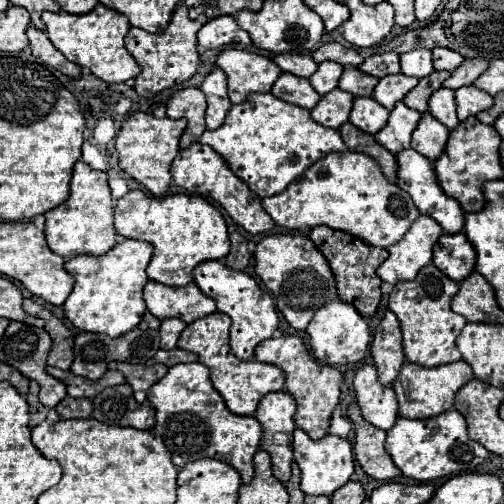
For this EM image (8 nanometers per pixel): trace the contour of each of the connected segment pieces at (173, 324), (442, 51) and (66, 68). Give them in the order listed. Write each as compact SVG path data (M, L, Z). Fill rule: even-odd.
M168 318L168 320L164 320L162 326L160 326L160 338L162 338L160 340L160 348L164 348L164 350L176 348L178 338L180 338L180 332L184 328L186 328L186 324L180 318Z
M434 48L432 54L434 54L434 68L436 70L448 70L448 72L452 72L464 60L458 52L448 50L448 48Z
M28 28L28 40L30 40L30 48L32 48L32 54L44 62L44 64L50 64L54 66L56 70L60 70L62 74L70 76L70 78L78 78L80 76L80 66L72 64L68 58L64 58L56 48L54 44L48 40L48 36L38 30L38 28Z

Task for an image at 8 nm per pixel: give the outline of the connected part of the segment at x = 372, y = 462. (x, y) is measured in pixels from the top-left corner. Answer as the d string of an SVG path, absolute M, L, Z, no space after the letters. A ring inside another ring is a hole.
M356 402L348 406L348 418L354 422L356 428L356 440L354 440L354 456L358 464L364 468L364 472L376 480L394 480L400 476L400 470L396 464L392 464L392 458L384 450L386 432L378 430L376 426L370 426Z

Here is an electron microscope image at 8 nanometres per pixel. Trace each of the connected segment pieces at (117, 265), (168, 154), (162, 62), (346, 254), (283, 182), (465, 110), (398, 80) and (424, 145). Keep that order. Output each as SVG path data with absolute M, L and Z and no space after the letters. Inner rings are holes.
M122 240L102 256L80 254L66 262L66 270L74 274L74 288L64 302L64 314L82 332L102 332L110 338L122 336L136 328L146 312L142 288L148 282L146 266L152 258L152 244L142 240Z
M134 112L134 114L126 116L126 120L124 120L124 124L116 136L116 150L120 156L120 168L128 176L138 180L142 186L146 186L154 196L162 196L172 182L170 164L180 150L178 142L180 142L184 128L186 128L184 118L180 118L180 120L172 120L172 118L158 120L146 112Z
M180 4L180 6L176 6L166 30L156 32L156 34L150 34L150 32L140 30L140 28L128 30L126 48L142 68L142 72L134 78L136 80L134 90L140 96L152 98L154 94L158 94L166 88L172 88L172 86L176 86L176 84L180 84L180 82L184 82L196 74L196 68L200 64L200 54L196 50L196 34L206 22L208 22L206 16L198 16L196 20L190 20L188 8L184 8L184 4Z
M328 226L312 228L310 238L316 244L316 248L326 256L326 260L334 272L340 300L352 304L362 316L374 316L378 310L378 304L380 304L380 296L382 296L382 292L380 292L382 280L376 276L376 268L388 258L388 250L370 246L364 240L360 240L348 232L332 230Z
M270 92L252 94L246 102L232 106L226 122L218 130L206 130L200 142L224 156L232 172L260 198L280 194L296 176L326 154L348 150L338 130L316 124L310 110L278 100Z
M462 86L456 90L456 106L458 106L458 120L466 120L468 116L476 116L482 110L492 106L492 96L484 94L476 86Z
M392 74L392 76L384 76L378 86L374 88L374 98L376 102L380 102L386 110L392 110L396 102L400 102L414 86L418 84L418 78L410 78L404 74Z
M424 112L418 128L412 134L412 148L426 156L430 162L436 162L446 148L448 136L450 130L436 118L432 118L428 112Z

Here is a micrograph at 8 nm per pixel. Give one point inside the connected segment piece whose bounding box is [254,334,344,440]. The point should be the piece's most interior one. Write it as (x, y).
(316, 387)

